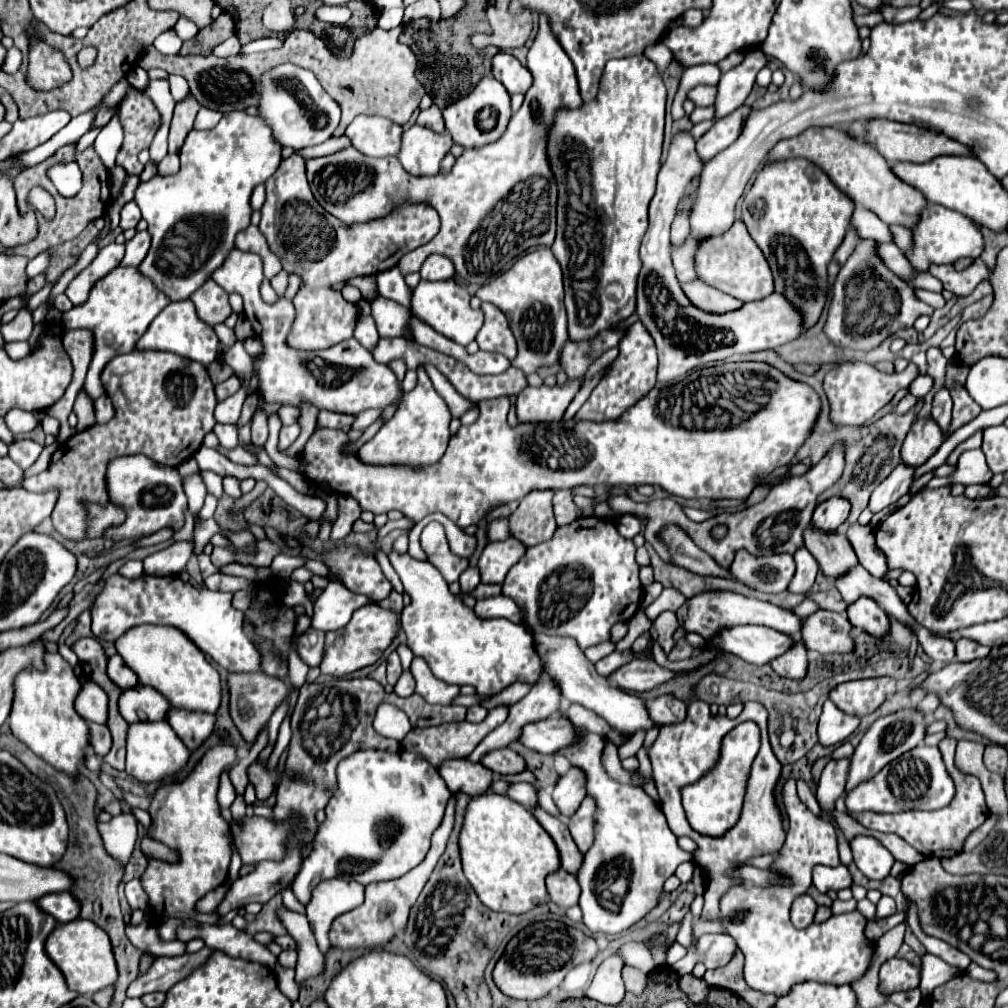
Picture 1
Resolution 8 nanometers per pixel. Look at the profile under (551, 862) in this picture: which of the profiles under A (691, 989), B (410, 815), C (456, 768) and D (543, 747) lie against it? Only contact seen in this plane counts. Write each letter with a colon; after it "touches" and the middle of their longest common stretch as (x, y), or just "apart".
A: apart
B: apart
C: touches (481, 794)
D: apart

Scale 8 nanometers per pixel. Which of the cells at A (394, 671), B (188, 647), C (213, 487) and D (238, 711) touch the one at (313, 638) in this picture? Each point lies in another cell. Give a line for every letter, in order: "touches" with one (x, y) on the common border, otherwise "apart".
A: apart
B: apart
C: apart
D: apart

